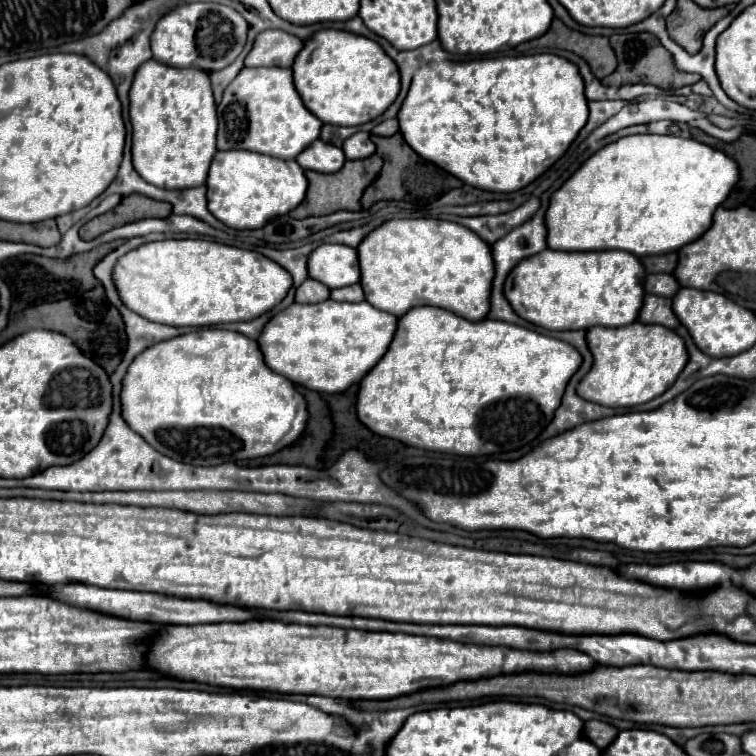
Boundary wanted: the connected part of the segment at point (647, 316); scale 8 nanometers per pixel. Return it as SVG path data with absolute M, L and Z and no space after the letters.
M645 295L641 313L639 313L639 321L641 323L657 323L669 329L679 327L679 319L673 313L671 307L671 299L663 299L657 295Z

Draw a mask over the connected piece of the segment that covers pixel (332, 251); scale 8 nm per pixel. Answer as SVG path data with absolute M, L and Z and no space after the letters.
M319 245L309 255L309 277L327 285L329 289L359 283L361 267L357 251L347 245Z

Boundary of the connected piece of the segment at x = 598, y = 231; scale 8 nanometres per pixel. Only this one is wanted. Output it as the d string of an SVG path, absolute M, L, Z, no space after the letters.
M631 135L631 137L621 137L615 143L609 143L607 147L599 149L593 157L589 157L563 185L561 189L557 189L551 197L547 215L545 215L545 223L547 223L547 245L551 249L559 249L559 251L607 251L607 249L623 249L629 251L637 257L645 257L645 255L663 255L663 253L671 253L671 251L679 251L681 247L685 247L687 243L697 241L711 225L713 225L713 213L715 209L729 197L729 193L733 191L733 187L739 181L739 165L727 157L725 153L703 145L695 139L683 139L683 137L673 137L673 135Z

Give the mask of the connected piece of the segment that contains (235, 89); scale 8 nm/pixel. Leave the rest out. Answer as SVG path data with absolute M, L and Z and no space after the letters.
M243 67L225 89L223 101L219 103L217 147L221 151L245 149L279 159L295 159L319 139L321 127L323 123L303 107L293 85L291 69Z

